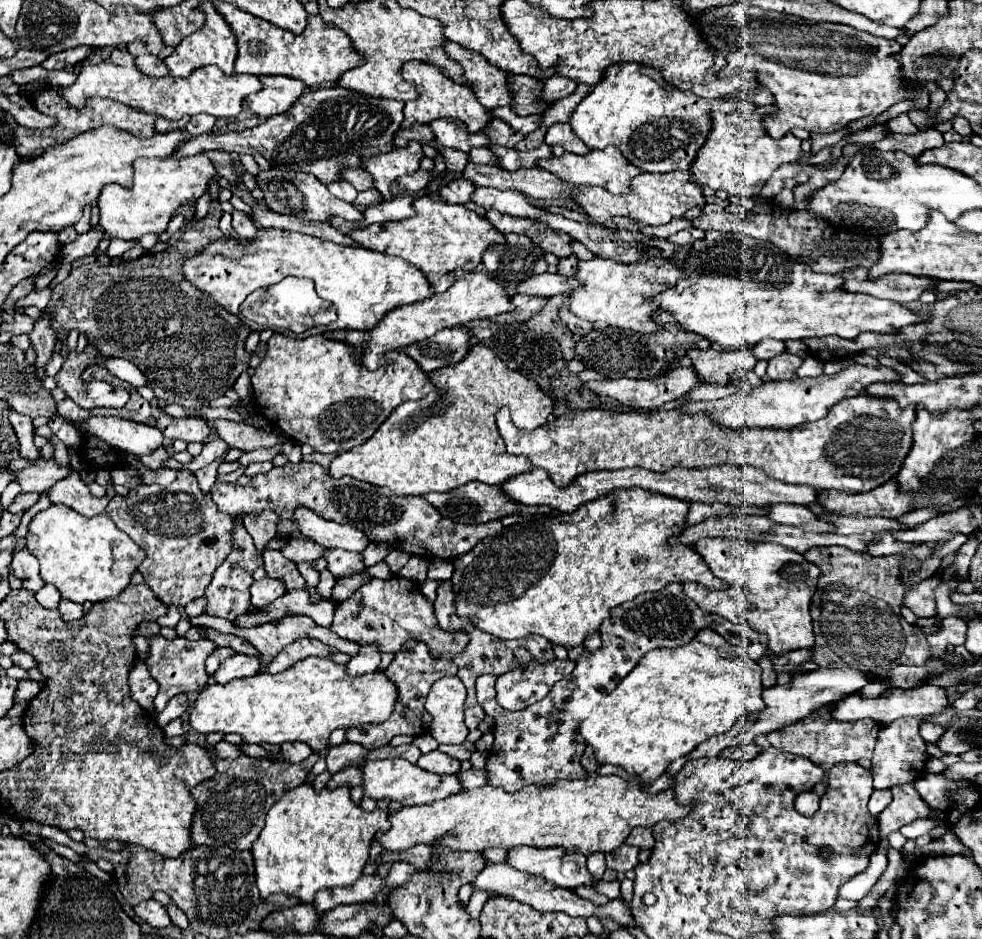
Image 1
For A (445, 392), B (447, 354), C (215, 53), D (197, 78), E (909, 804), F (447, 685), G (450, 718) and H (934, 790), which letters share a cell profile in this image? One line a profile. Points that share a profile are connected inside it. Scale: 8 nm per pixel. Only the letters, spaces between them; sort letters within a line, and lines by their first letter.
A
B
C
D
E
F G
H

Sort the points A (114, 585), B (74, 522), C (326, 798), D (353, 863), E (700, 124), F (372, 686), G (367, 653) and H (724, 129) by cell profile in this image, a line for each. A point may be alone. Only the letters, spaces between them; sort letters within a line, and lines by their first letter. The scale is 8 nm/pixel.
A B
C D
E
F
G
H

